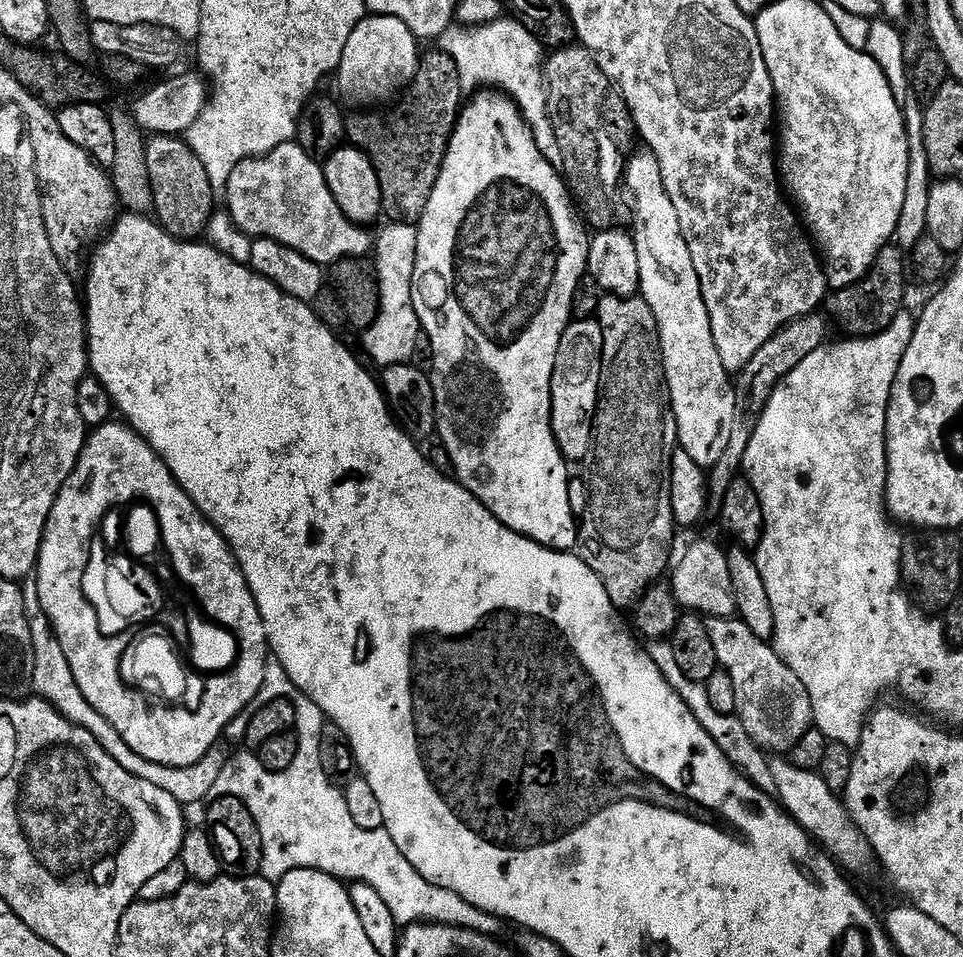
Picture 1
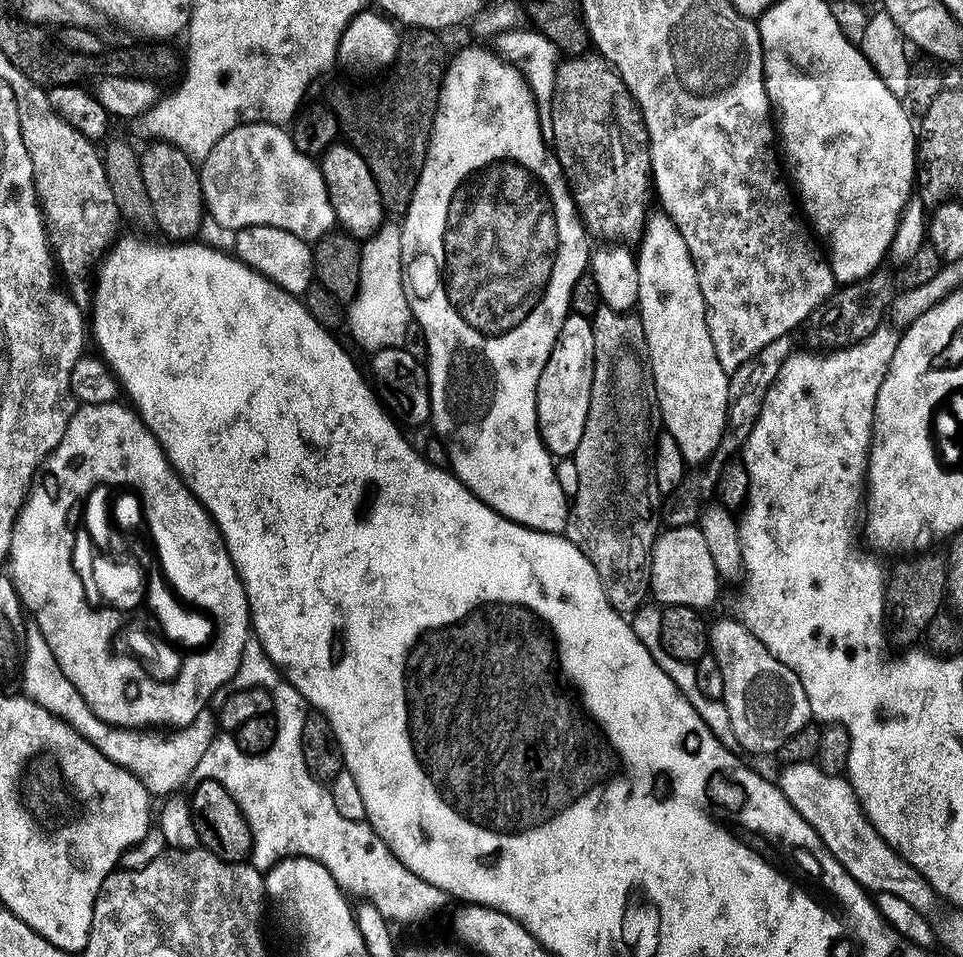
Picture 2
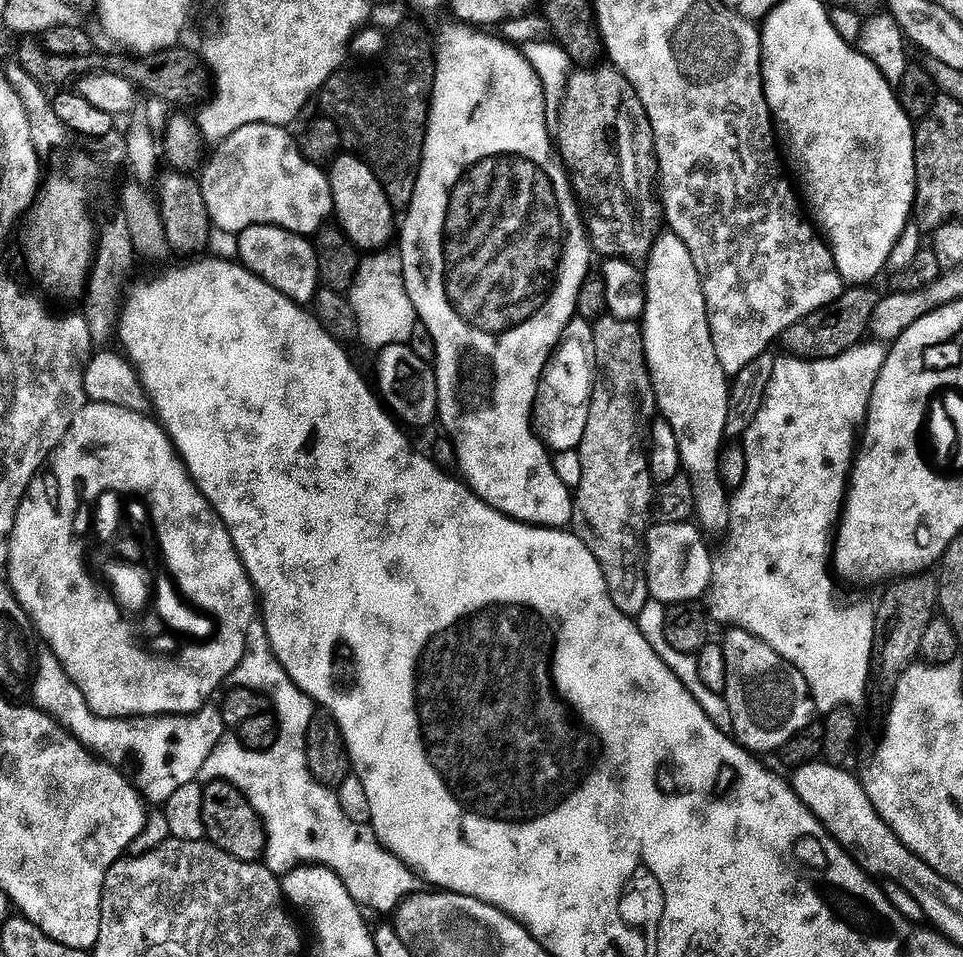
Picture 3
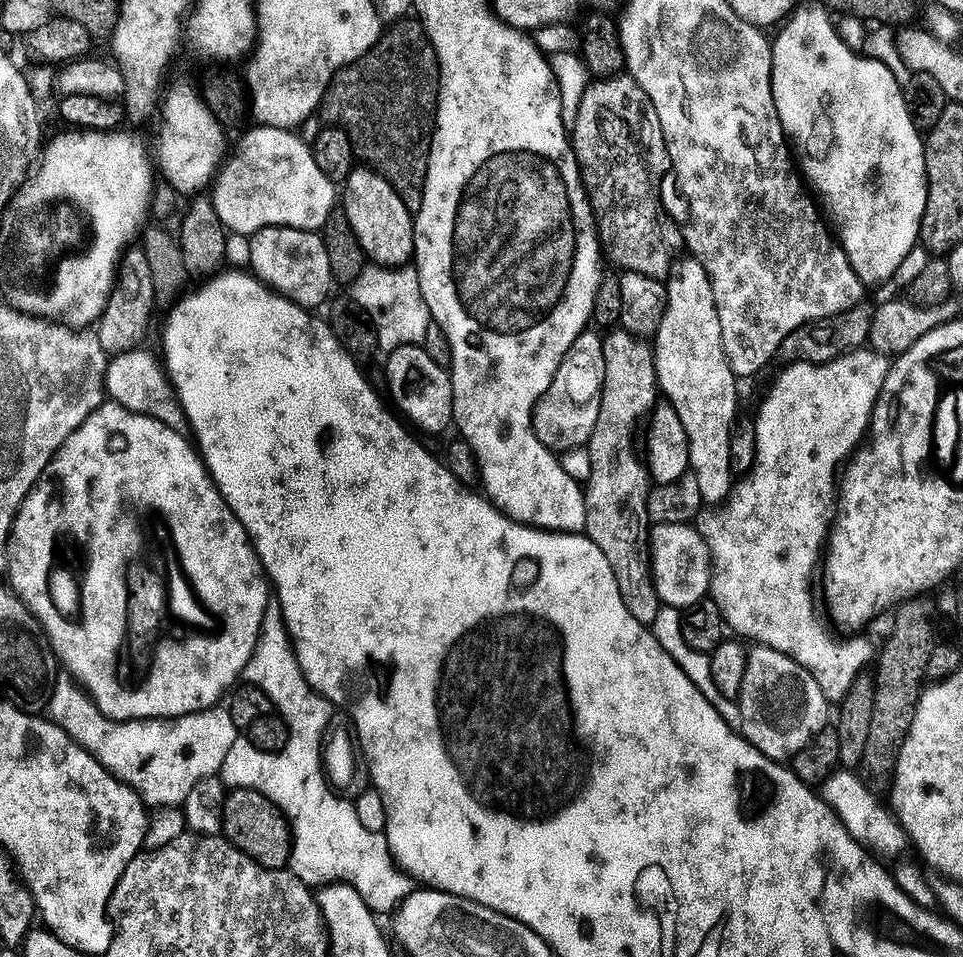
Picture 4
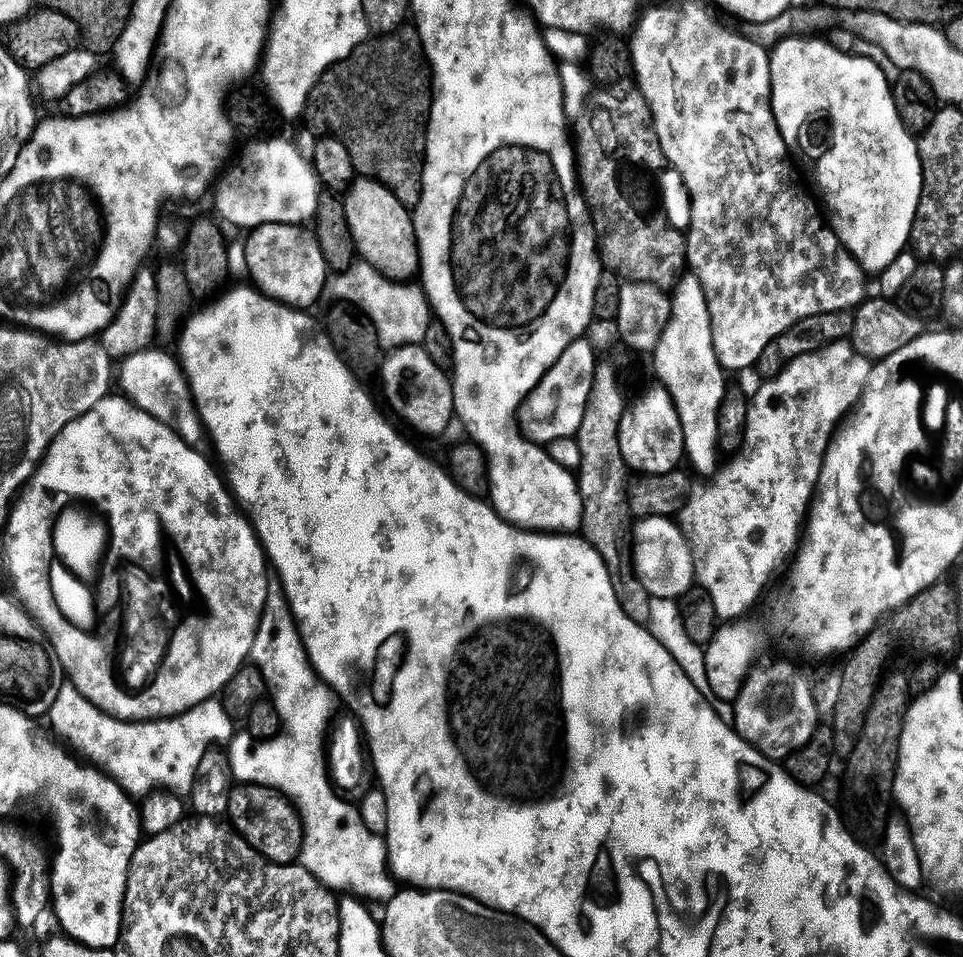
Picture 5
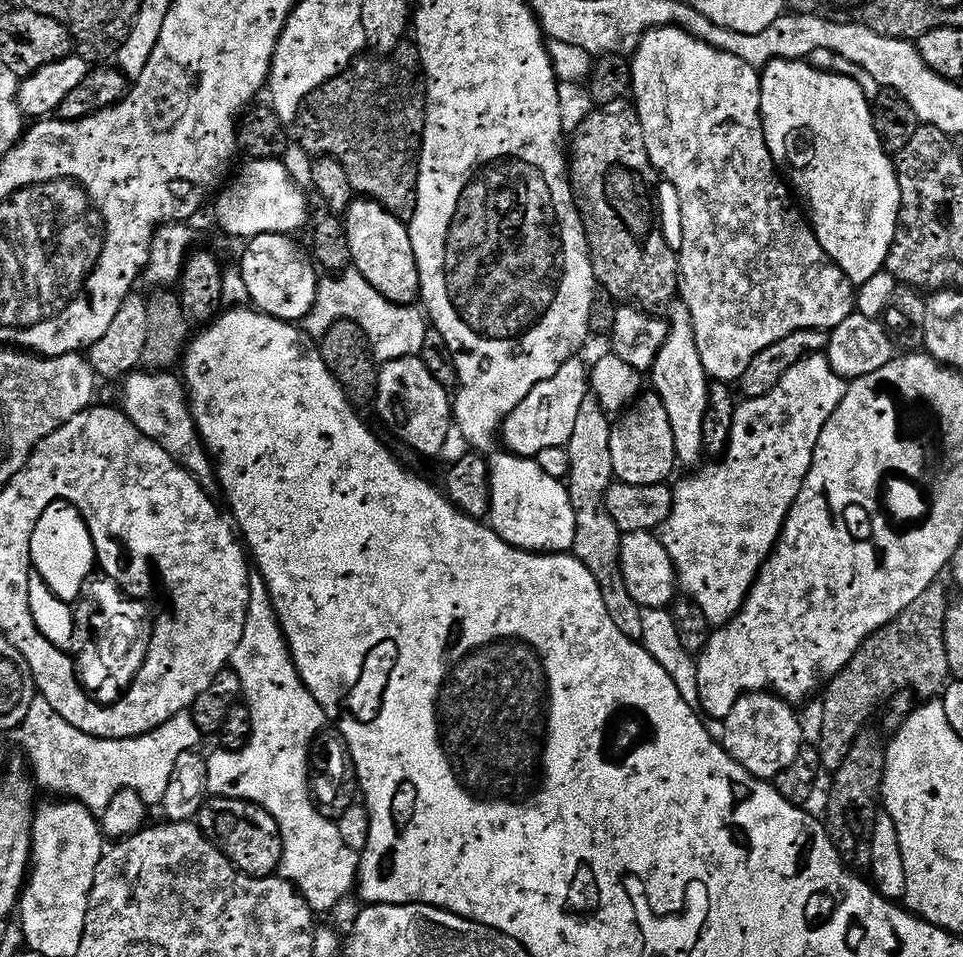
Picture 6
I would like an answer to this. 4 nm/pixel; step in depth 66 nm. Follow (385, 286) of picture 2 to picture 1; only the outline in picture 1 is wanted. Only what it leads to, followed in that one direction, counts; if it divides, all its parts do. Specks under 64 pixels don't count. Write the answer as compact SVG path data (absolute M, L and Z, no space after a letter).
M388 222L385 225L376 240L376 264L374 263L374 275L380 286L380 306L376 321L362 332L364 348L368 351L369 358L377 360L380 366L409 363L416 352L416 343L422 340L420 319L412 301L418 234L410 224Z

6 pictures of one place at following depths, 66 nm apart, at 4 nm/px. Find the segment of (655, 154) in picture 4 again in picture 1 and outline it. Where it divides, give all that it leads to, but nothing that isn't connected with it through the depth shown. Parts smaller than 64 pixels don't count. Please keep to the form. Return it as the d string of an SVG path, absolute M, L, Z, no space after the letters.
M565 46L563 48L557 48L547 57L544 65L544 86L548 89L548 116L552 119L552 125L554 126L554 134L558 138L558 147L562 149L562 162L564 167L562 169L562 175L567 183L568 191L574 197L575 203L582 209L584 207L583 215L588 215L587 223L593 224L596 230L611 229L616 219L620 216L620 188L622 192L622 181L626 176L626 155L624 152L631 153L632 148L632 136L634 140L634 125L632 122L632 114L628 111L628 104L625 102L624 97L621 96L619 88L610 77L605 74L604 71L598 66L595 56L583 46Z

